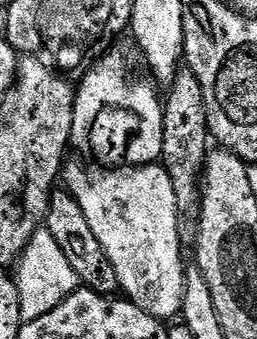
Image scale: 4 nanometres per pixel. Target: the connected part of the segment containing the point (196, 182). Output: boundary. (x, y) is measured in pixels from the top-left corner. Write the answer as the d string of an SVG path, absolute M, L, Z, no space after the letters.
M188 67L182 68L168 86L169 94L164 94L163 104L165 114L163 115L163 149L160 164L171 175L171 183L175 187L175 203L177 204L177 216L182 222L196 222L199 217L199 206L201 204L201 183L205 172L205 161L211 152L211 134L207 123L207 107L203 99L203 87L199 87L199 79Z

